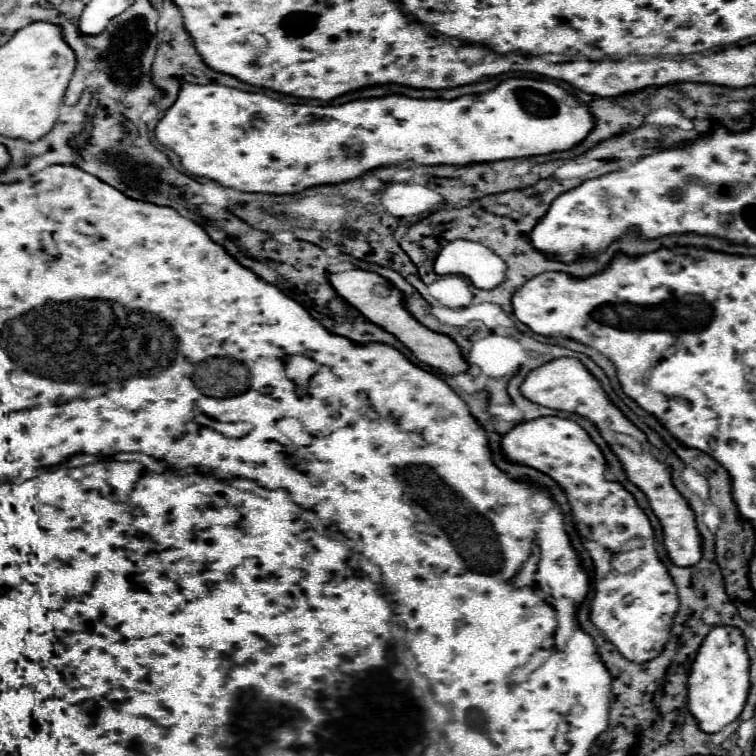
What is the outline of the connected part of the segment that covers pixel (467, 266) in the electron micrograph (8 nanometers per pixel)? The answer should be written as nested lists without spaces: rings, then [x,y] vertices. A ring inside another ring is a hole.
[[[450,241],[442,247],[434,271],[462,275],[478,289],[494,289],[504,279],[504,261],[488,247],[474,241]]]

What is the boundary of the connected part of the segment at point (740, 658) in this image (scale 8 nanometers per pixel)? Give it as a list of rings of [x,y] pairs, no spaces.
[[[724,625],[712,627],[702,641],[688,679],[688,709],[696,717],[698,725],[706,733],[718,733],[728,723],[738,719],[750,689],[750,657],[746,651],[746,639],[738,627]]]

